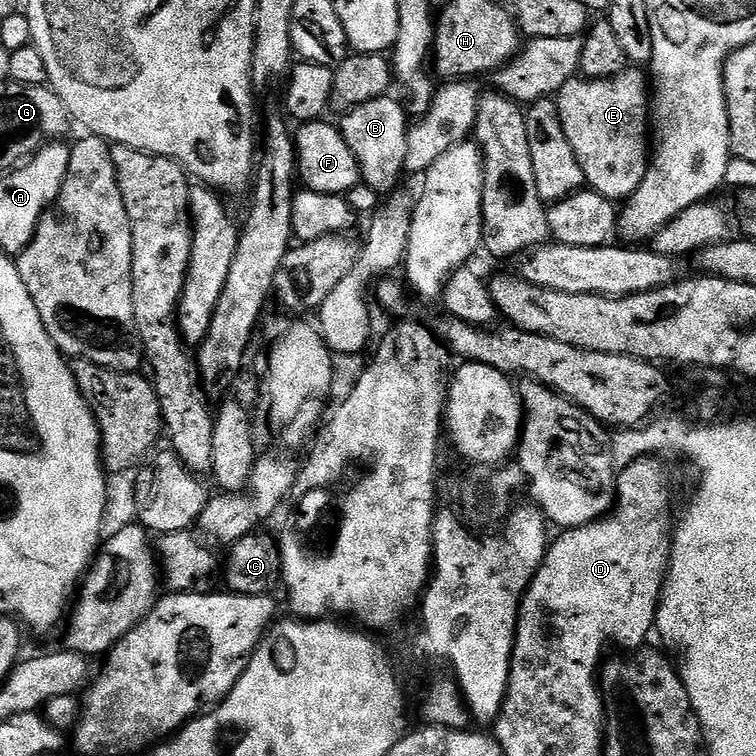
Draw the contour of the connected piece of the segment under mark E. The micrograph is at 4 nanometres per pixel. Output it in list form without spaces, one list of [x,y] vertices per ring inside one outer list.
[[[629,66],[622,74],[609,80],[585,80],[577,78],[566,82],[555,97],[558,114],[562,118],[562,130],[574,149],[574,158],[582,166],[587,187],[613,202],[627,201],[642,186],[650,163],[650,80],[639,67]]]

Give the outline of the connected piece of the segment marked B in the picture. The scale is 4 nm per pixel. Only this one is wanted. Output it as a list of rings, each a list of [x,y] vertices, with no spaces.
[[[391,95],[366,102],[366,106],[351,108],[343,113],[338,127],[346,138],[346,146],[354,150],[354,158],[360,163],[363,183],[378,193],[387,194],[396,191],[401,183],[400,175],[406,172],[406,138],[410,127],[410,116],[405,105],[392,100]]]

